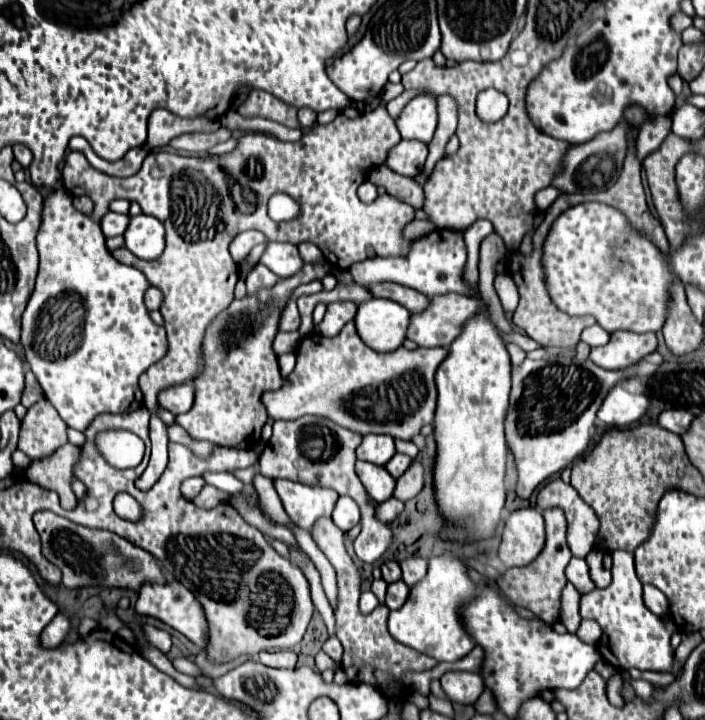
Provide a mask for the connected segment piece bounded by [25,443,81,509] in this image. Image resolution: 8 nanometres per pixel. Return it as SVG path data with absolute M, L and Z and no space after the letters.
M67 443L65 447L61 447L61 451L57 451L57 455L53 455L53 459L33 461L31 467L25 471L25 477L41 485L43 489L55 491L61 499L63 509L75 509L77 497L71 489L71 481L75 479L73 469L79 463L79 459L81 449Z

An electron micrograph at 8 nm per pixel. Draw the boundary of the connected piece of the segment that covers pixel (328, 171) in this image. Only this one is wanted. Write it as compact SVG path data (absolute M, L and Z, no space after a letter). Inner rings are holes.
M339 113L335 121L327 125L315 125L311 131L307 131L301 141L285 143L275 139L267 133L247 133L239 139L239 145L225 155L209 155L209 157L181 157L171 153L149 153L143 161L143 167L133 177L109 177L105 173L99 173L93 169L83 153L71 151L67 155L65 167L63 167L63 183L73 195L87 195L95 207L93 217L97 221L109 211L109 203L115 199L127 199L137 201L143 209L143 213L157 217L167 231L167 247L163 255L155 261L141 261L137 259L127 248L112 252L113 257L119 263L131 265L139 269L151 285L159 287L165 295L161 313L165 317L165 329L167 329L167 341L169 349L161 361L157 361L153 367L145 371L139 379L139 387L145 395L145 407L151 413L151 425L149 425L149 437L153 443L149 467L143 471L143 475L137 479L137 489L147 491L157 483L161 473L167 467L167 425L157 415L159 405L159 393L163 389L183 385L187 381L193 381L203 370L203 337L209 327L209 323L229 307L233 301L233 287L239 279L239 269L230 256L225 256L225 249L233 241L235 235L247 229L263 231L269 241L281 241L281 243L303 243L311 241L315 243L325 259L339 269L349 269L353 263L363 261L369 257L369 247L375 251L375 255L399 255L397 251L407 251L409 243L401 237L403 225L413 221L413 207L395 199L393 195L379 195L373 203L365 204L357 197L357 187L367 179L367 173L371 167L377 167L377 161L383 161L383 133L397 133L397 131L381 131L381 127L369 127L369 123L363 123L363 115L347 117L345 113ZM159 165L163 169L163 177L155 179L151 177L151 167ZM283 191L299 201L301 205L301 217L289 223L275 223L267 215L267 201L273 193Z

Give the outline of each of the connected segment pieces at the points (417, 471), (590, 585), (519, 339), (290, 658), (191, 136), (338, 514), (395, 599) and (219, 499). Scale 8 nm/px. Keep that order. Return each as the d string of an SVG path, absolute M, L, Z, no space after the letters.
M415 459L411 463L409 471L405 475L401 475L401 479L397 481L393 497L401 499L401 501L409 501L423 489L423 483L425 483L425 479L423 479L423 463L419 459Z
M571 557L569 567L565 569L565 575L567 575L567 581L571 581L579 593L589 593L595 589L595 583L589 575L589 565L581 557Z
M501 333L501 337L509 343L509 341L513 341L513 343L517 343L523 351L533 351L533 349L539 349L541 345L539 343L535 343L533 339L529 339L527 335L519 335L519 333L511 333L511 335L505 335L505 333Z
M261 651L259 653L259 661L267 667L283 667L283 669L293 669L297 663L297 653L293 651Z
M219 129L215 133L187 133L171 139L171 147L177 151L189 151L189 153L199 153L199 151L209 151L217 143L223 143L231 137L227 129Z
M339 497L335 511L333 511L333 521L341 531L349 531L359 523L359 507L351 497Z
M395 581L389 585L387 589L387 597L385 597L385 605L389 609L399 609L409 597L409 587L403 581Z
M205 485L201 489L201 493L193 499L193 503L197 507L201 507L201 509L211 509L211 507L215 507L219 503L225 503L225 501L229 501L229 495L221 495L221 491L217 491L211 485Z

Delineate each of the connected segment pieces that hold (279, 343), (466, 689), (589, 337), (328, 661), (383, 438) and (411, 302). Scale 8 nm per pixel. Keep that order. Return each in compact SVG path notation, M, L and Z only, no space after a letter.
M295 331L295 333L277 333L275 341L273 341L273 351L277 355L283 355L283 353L291 353L295 351L297 343L299 343L301 335Z
M447 671L441 677L441 687L451 701L457 703L475 703L485 689L481 675L467 671Z
M591 325L587 327L583 333L581 333L581 341L585 341L587 345L591 347L597 347L597 345L605 345L609 343L609 333L601 327L601 325Z
M319 651L319 653L315 655L315 665L317 665L317 669L319 669L319 671L325 671L325 669L337 671L337 669L339 669L339 667L337 667L337 663L335 663L331 657L327 657L323 651Z
M365 435L363 443L357 447L357 459L375 465L385 465L395 453L395 439L389 435Z
M379 283L377 287L371 287L369 289L375 297L385 297L385 299L391 299L391 301L397 301L399 305L407 307L413 315L417 313L423 313L427 307L429 307L429 299L425 295L421 295L419 291L413 291L413 289L407 289L407 287L399 287L399 285L391 285L391 283Z

